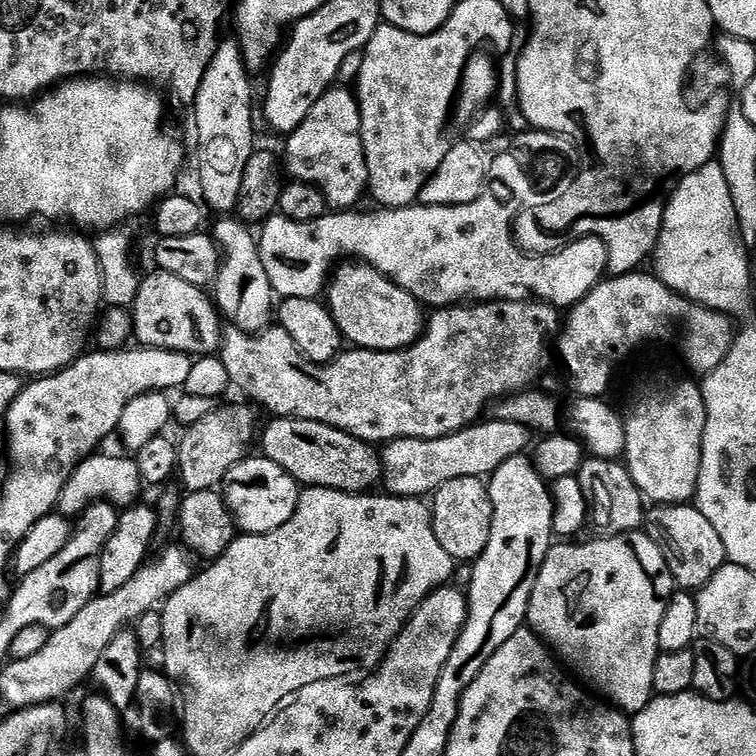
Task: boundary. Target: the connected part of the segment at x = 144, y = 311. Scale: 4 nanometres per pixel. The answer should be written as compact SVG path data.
M152 270L138 286L137 298L130 307L134 336L143 347L165 348L199 358L219 353L226 331L225 321L215 299L205 289L190 286L175 274Z

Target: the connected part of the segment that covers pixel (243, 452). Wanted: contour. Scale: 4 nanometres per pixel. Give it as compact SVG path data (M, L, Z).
M247 403L232 404L229 408L217 407L215 412L189 427L178 440L178 479L188 492L216 490L223 485L224 476L249 455L252 435L256 432L256 412Z

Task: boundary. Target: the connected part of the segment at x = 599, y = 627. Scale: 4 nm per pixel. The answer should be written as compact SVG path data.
M637 530L634 532L623 532L620 536L604 536L603 538L596 539L600 540L588 540L585 544L576 544L580 542L556 542L548 549L546 558L538 570L536 581L532 587L526 624L545 644L554 649L555 655L559 657L565 665L572 664L573 669L571 668L571 671L573 673L576 671L577 674L575 673L575 675L579 677L585 685L593 684L593 686L597 688L595 691L599 693L601 697L611 701L621 712L625 714L635 714L641 712L654 698L652 691L652 687L654 686L654 662L656 661L656 657L661 653L660 643L658 642L658 626L662 626L662 614L666 610L668 601L672 599L673 592L677 591L678 585L676 579L672 577L670 561L664 549L660 547L659 543L657 543L647 531Z

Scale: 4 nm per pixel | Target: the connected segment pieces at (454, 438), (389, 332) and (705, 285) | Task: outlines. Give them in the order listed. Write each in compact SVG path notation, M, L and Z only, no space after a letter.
M488 419L442 438L398 438L387 441L382 448L383 487L388 487L385 489L393 496L428 498L444 482L451 482L463 475L491 477L502 462L529 451L533 443L530 429L518 422Z
M363 262L341 263L331 273L326 285L326 303L341 337L347 343L349 340L349 345L358 348L369 348L375 352L396 352L400 348L409 348L423 336L426 327L426 312L420 301L415 300L405 288L386 278L377 268Z
M713 158L706 166L694 170L694 174L681 178L669 196L654 253L654 275L693 304L739 318L752 308L752 268L748 265L748 256L749 249L745 248L744 239L740 237L738 214L734 212L730 186L726 186L726 174L722 174L719 159Z

